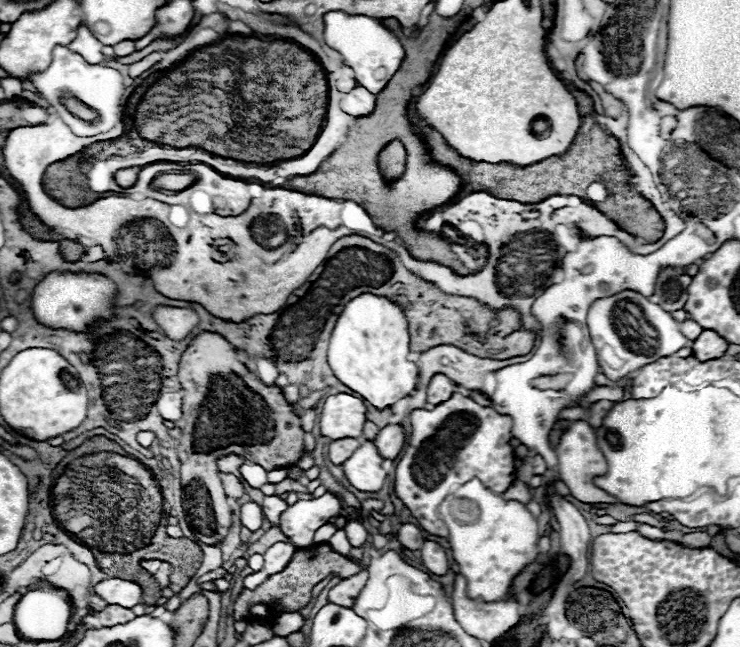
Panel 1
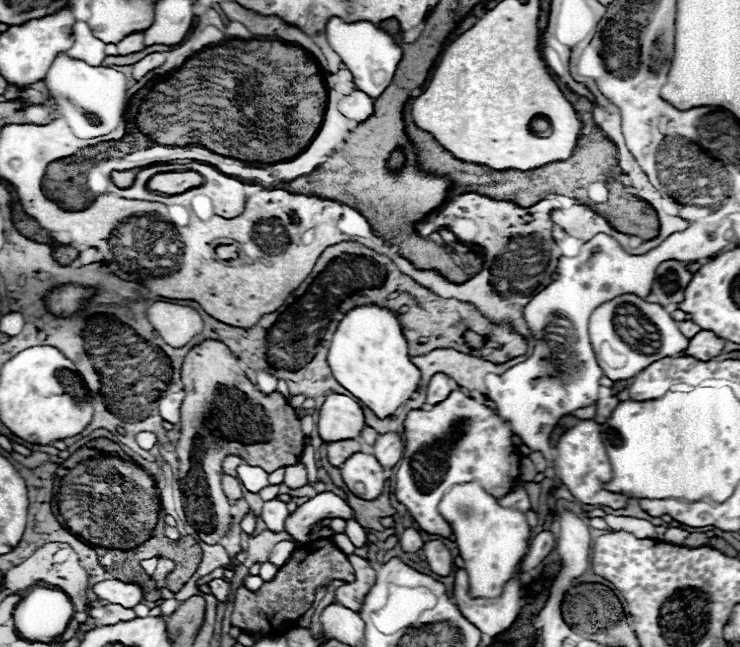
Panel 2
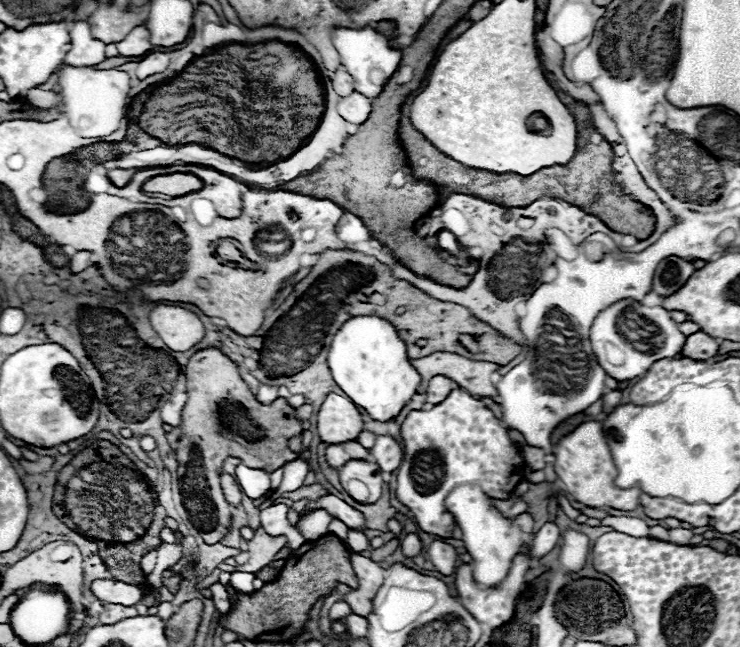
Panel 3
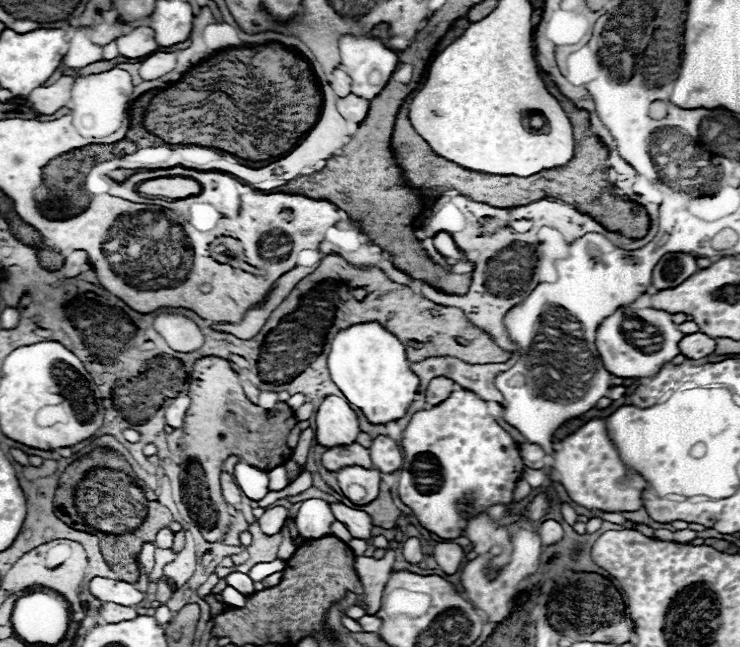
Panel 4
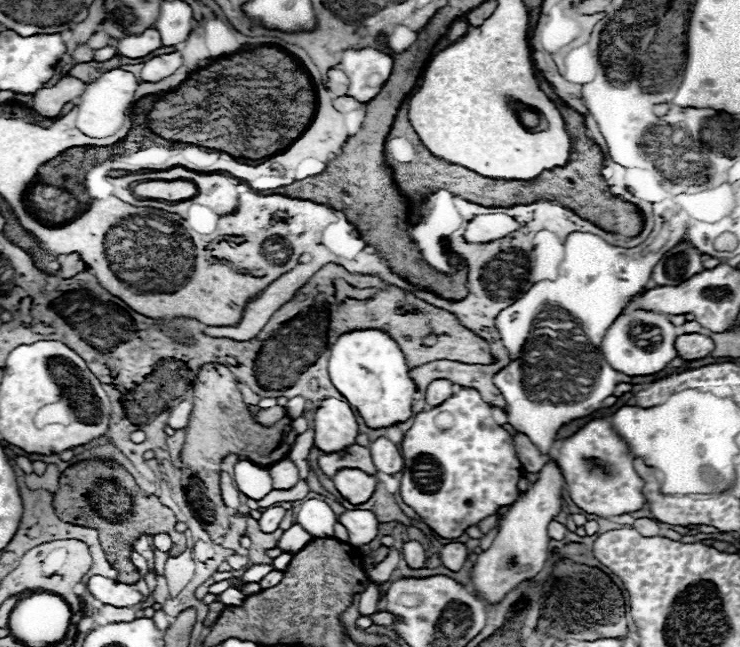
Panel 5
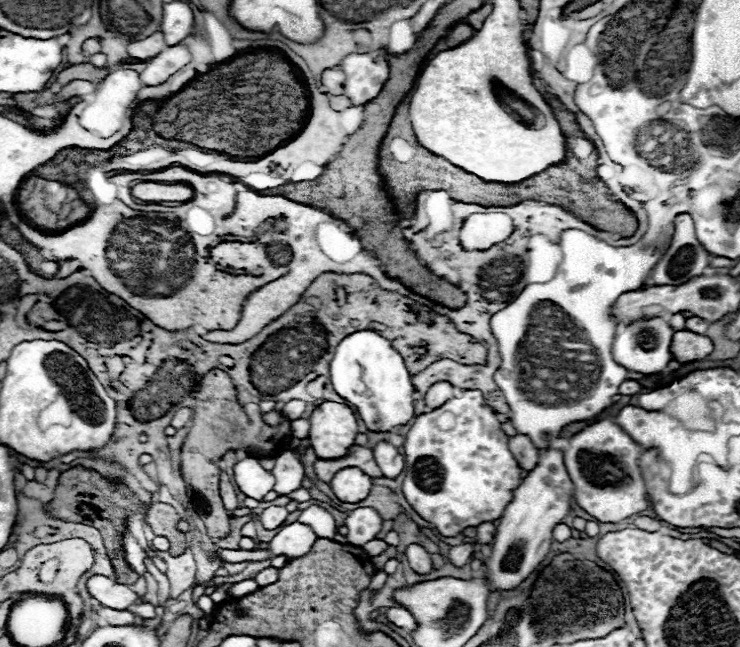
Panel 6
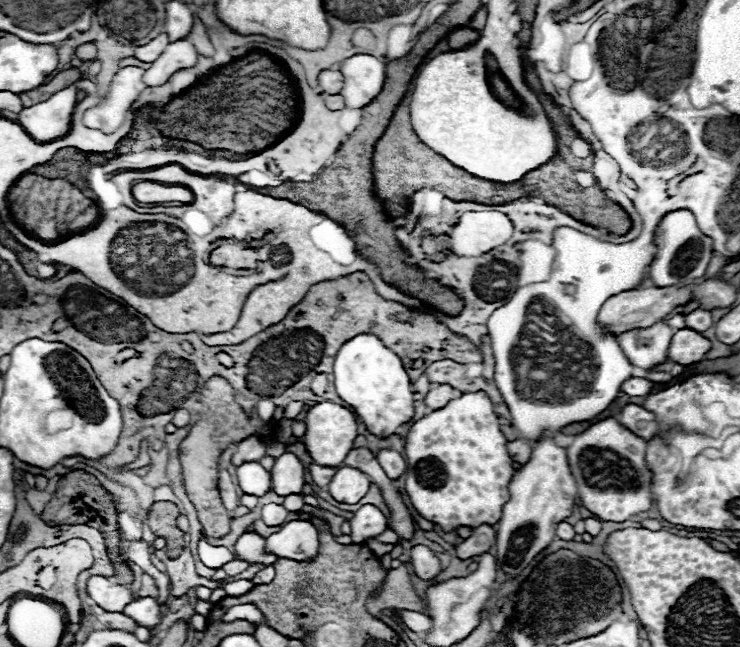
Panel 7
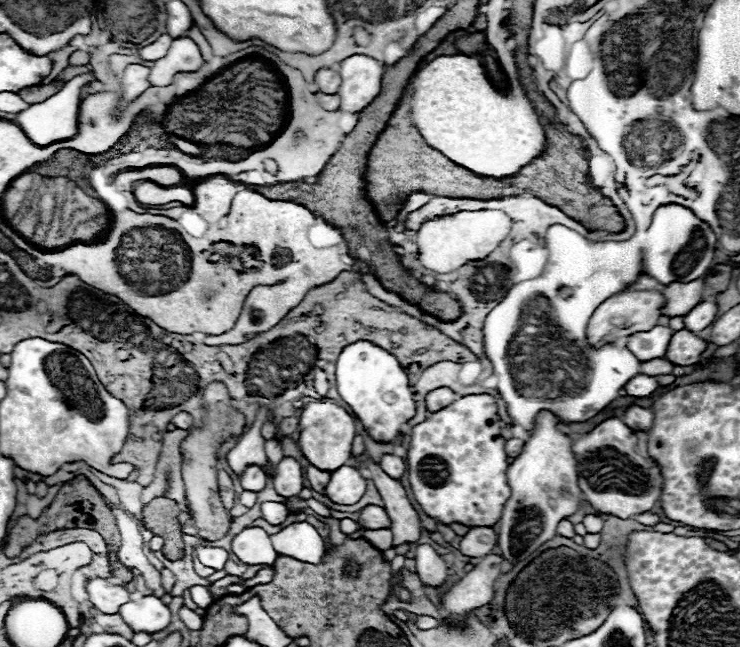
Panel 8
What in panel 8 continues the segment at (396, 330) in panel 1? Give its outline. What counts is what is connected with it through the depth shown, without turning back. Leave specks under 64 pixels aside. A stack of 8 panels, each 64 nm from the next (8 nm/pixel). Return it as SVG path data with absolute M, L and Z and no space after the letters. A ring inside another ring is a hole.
M358 340L340 352L336 362L336 386L340 398L352 408L368 436L382 444L392 442L400 434L400 426L406 424L416 412L408 376L398 360L390 352L366 340Z

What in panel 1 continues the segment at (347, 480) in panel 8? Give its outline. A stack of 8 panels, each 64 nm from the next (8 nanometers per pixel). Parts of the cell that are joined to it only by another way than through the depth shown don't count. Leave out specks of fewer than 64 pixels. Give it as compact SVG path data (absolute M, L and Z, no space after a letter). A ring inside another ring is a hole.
M364 442L344 464L344 476L360 492L378 492L386 480L384 460L374 442Z

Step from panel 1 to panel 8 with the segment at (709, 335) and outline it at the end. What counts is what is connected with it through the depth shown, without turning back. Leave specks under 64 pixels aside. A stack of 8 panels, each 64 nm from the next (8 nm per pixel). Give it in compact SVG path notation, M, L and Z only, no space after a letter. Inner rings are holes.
M678 330L670 340L666 360L676 366L690 366L700 360L700 354L704 350L706 350L706 342L702 338L698 338L690 330Z

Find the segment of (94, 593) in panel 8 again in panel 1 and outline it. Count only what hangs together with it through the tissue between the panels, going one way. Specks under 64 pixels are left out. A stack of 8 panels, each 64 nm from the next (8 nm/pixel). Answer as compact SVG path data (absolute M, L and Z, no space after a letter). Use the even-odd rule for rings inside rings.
M106 578L94 586L94 592L108 604L118 604L122 608L132 608L142 602L142 588L122 578Z

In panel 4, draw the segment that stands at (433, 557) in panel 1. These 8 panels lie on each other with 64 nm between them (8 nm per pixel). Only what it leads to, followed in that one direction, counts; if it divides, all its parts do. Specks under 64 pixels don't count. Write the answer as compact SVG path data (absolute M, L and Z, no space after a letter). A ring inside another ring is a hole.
M438 542L434 546L434 558L438 562L438 566L446 572L446 574L454 574L458 572L462 560L464 560L464 550L458 544L452 542Z

